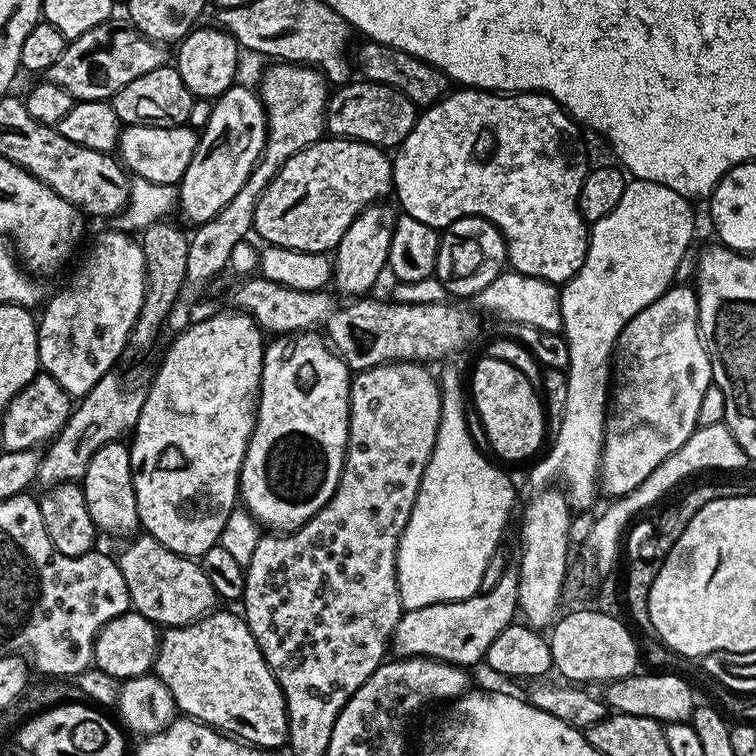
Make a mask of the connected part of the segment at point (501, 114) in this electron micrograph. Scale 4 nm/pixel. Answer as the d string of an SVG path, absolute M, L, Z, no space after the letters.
M466 87L449 91L443 100L431 104L417 115L410 134L395 149L392 160L392 187L394 197L396 196L397 200L395 203L402 209L403 215L418 218L418 222L426 222L426 226L437 230L449 228L452 223L463 216L480 216L483 220L489 220L504 235L508 245L507 263L510 265L511 271L533 276L550 284L563 286L568 279L578 274L578 270L582 270L590 231L583 214L579 212L579 191L582 190L582 184L589 174L590 163L588 164L588 156L584 153L583 146L580 145L580 136L576 131L578 131L578 125L571 115L564 111L564 107L556 99L543 92L493 94L478 88Z

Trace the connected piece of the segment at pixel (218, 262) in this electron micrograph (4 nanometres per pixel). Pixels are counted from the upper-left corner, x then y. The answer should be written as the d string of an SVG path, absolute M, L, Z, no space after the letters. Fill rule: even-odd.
M272 62L269 64L272 65L265 70L264 77L260 80L260 88L258 87L260 101L264 103L264 116L268 120L268 137L264 143L264 155L254 166L250 178L242 186L242 190L238 190L238 194L234 194L234 198L230 198L230 202L226 202L226 206L222 206L222 210L218 210L215 218L208 220L204 224L195 225L194 231L196 233L191 233L188 241L184 289L180 291L180 296L176 300L176 305L170 310L166 323L167 331L172 331L172 334L183 332L189 324L193 323L194 316L191 316L191 304L196 300L196 292L202 291L204 283L218 275L227 266L228 259L232 256L232 251L247 238L248 232L250 236L253 231L252 223L254 222L256 203L262 194L262 190L266 190L266 186L274 178L274 174L278 174L278 170L294 154L298 154L298 150L310 146L315 140L321 139L325 135L324 115L328 113L330 85L323 74L307 64L294 64L291 62Z

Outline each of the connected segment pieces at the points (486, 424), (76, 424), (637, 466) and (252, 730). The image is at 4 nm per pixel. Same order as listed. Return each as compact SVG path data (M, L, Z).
M484 354L472 368L472 388L470 384L470 400L476 403L476 412L480 415L480 424L484 427L484 436L488 444L504 460L524 460L532 456L540 448L544 440L544 408L540 405L537 385L531 384L510 362L502 362L498 358Z
M132 368L121 376L118 373L116 370L108 372L101 380L94 382L85 396L79 397L78 406L73 407L63 430L43 451L36 475L41 485L80 482L91 458L102 446L123 441L135 429L138 414L146 402L150 372L144 368Z
M673 286L662 293L646 310L634 314L616 339L614 383L610 388L610 411L604 429L604 452L601 454L599 491L608 498L629 496L670 454L683 446L698 427L698 409L702 394L713 384L710 358L700 341L698 302L695 287Z
M213 610L193 624L164 628L156 651L154 674L166 682L166 690L174 698L177 709L185 717L209 724L217 732L233 737L253 748L284 748L288 743L288 711L282 690L258 650L254 634L250 634L243 615Z

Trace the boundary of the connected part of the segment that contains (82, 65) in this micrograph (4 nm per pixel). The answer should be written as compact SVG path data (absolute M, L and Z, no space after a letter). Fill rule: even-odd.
M109 22L94 26L94 30L86 30L76 40L67 41L58 57L58 62L50 66L46 73L47 83L62 86L72 96L73 101L106 100L126 82L134 82L142 74L150 74L150 70L165 67L165 49L154 40L147 40L137 28L125 26L115 28L115 23Z

